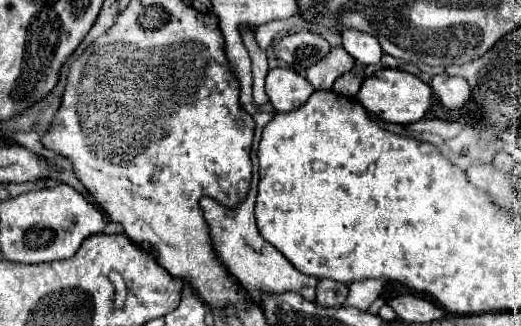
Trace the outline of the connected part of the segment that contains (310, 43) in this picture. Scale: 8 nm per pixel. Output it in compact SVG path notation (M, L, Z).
M297 32L289 34L273 46L273 52L279 60L287 62L297 72L305 72L309 66L317 64L329 54L329 44L315 32Z

